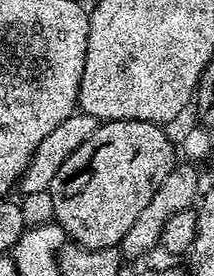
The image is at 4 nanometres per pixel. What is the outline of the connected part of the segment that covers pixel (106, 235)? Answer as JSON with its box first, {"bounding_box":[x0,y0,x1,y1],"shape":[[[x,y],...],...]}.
{"bounding_box":[47,118,175,250],"shape":[[[140,118],[139,120],[115,120],[101,122],[97,131],[90,136],[67,160],[63,160],[63,168],[55,172],[55,180],[51,180],[47,191],[47,199],[53,205],[52,217],[57,225],[65,230],[66,239],[89,250],[120,247],[123,236],[127,236],[131,224],[135,224],[139,212],[147,208],[151,196],[159,192],[159,184],[167,180],[167,172],[175,165],[175,142],[168,138],[156,121]]]}

